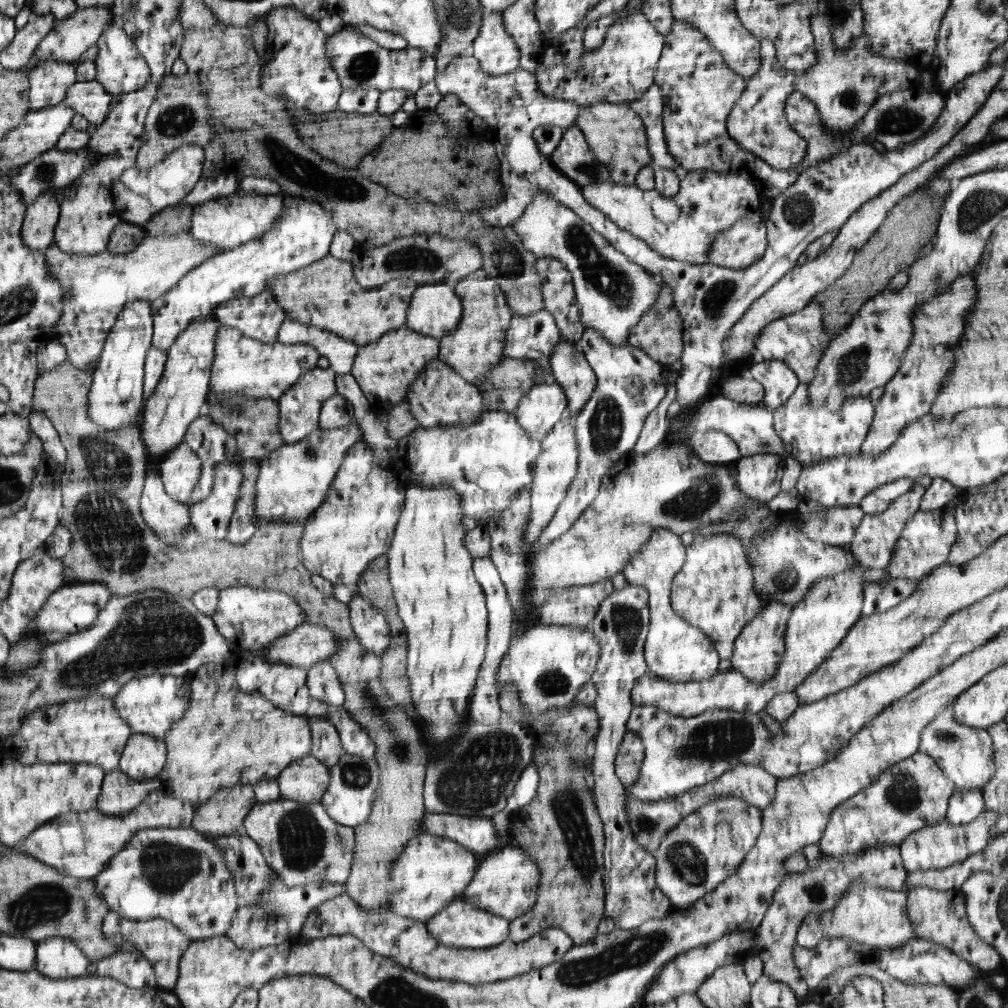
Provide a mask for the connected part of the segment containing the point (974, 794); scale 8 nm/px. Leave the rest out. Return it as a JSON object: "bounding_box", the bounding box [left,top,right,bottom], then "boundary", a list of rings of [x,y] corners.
{"bounding_box":[945,788,985,824],"boundary":[[[956,788],[949,797],[945,820],[949,824],[969,824],[985,811],[980,789]]]}

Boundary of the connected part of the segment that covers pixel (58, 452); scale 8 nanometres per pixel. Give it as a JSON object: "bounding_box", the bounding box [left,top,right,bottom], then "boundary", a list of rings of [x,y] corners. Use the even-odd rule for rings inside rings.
{"bounding_box":[27,411,66,464],"boundary":[[[30,411],[27,416],[29,427],[34,435],[39,438],[43,453],[55,463],[64,464],[66,459],[66,450],[63,448],[57,431],[53,428],[51,422],[45,415],[38,411]]]}

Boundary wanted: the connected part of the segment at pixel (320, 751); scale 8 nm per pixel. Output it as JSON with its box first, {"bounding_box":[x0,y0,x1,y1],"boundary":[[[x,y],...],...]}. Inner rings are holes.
{"bounding_box":[308,717,344,768],"boundary":[[[309,717],[308,720],[308,727],[311,729],[312,737],[310,755],[331,768],[344,753],[338,732],[329,721],[324,719]]]}

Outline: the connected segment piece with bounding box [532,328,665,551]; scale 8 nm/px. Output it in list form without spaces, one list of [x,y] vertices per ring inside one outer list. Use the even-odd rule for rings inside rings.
[[[584,328],[578,347],[596,378],[588,402],[579,410],[579,416],[573,419],[576,444],[579,446],[579,467],[576,479],[569,485],[563,502],[541,532],[532,551],[537,551],[539,546],[547,546],[576,521],[597,494],[603,474],[623,453],[631,451],[643,421],[665,395],[660,365],[637,348],[628,344],[611,346],[594,328]]]

